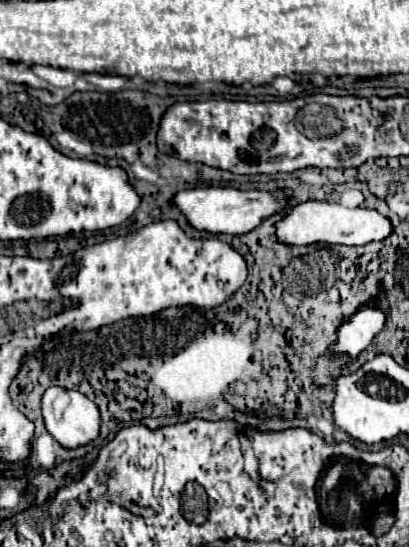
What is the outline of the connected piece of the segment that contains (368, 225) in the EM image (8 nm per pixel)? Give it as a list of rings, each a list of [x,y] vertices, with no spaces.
[[[307,201],[289,211],[283,221],[277,223],[277,239],[287,245],[311,245],[311,243],[341,243],[341,245],[367,245],[371,241],[383,241],[393,233],[393,225],[375,209],[355,207],[347,209],[339,203]]]

